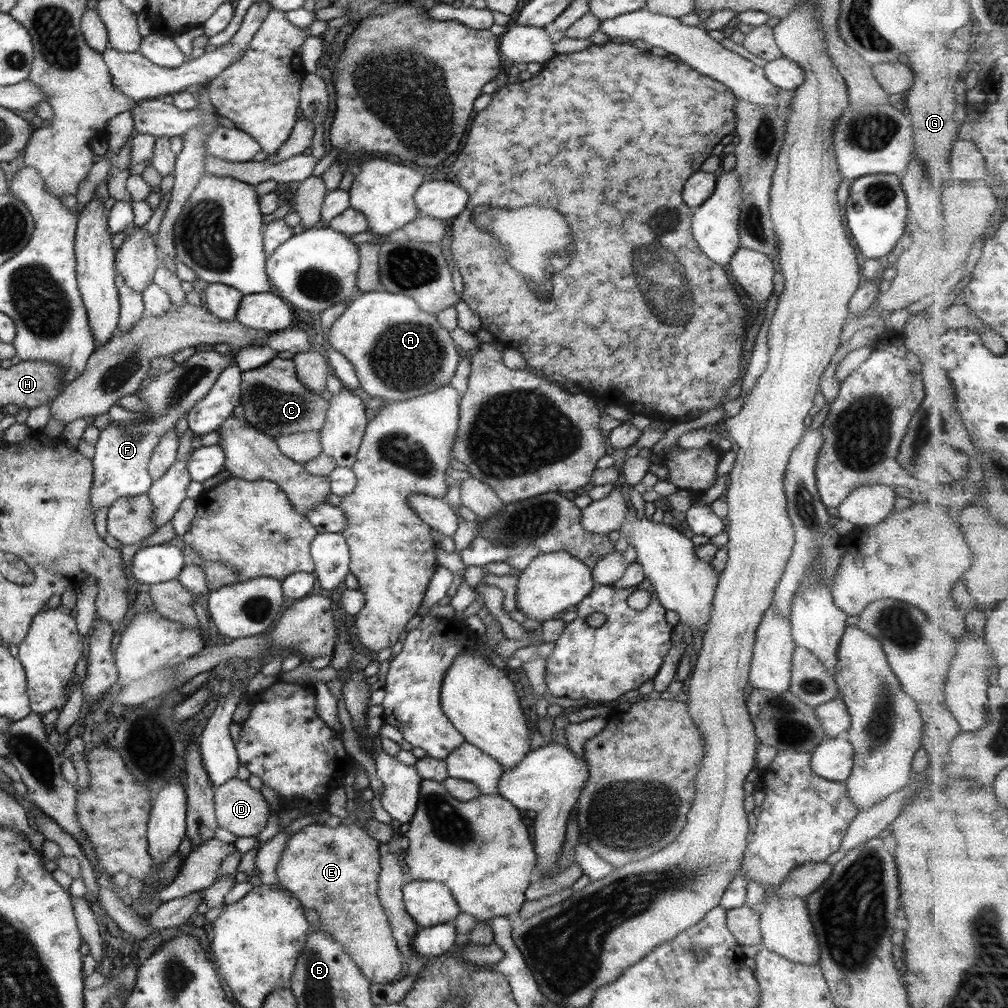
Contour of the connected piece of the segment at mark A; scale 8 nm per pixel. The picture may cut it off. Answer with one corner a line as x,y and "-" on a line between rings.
386,290
370,291
351,301
348,308
329,326
328,343
353,365
360,387
370,396
387,401
413,399
448,385
463,358
450,332
438,322
436,314
424,312
409,296

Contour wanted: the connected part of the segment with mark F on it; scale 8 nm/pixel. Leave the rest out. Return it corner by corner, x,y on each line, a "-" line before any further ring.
231,350
228,354
220,354
216,351
211,352
196,352
194,356
190,356
187,360
185,360
181,364
176,364
172,370
169,370
168,372
161,372
161,373
154,373
152,376
147,378
147,381
137,390
137,396
139,396
140,400
146,404
146,409
143,411
140,411
140,418
137,418
135,421
114,421
109,426
107,426
105,429
102,429
99,432
99,439
98,442
95,443
95,453
91,460
91,463
93,464
93,483
92,488
90,491
90,506
92,517
95,515
101,508
105,508
105,506
112,506
114,504
115,500
118,500
119,498
124,498
125,496
133,496
133,495
140,495
140,494
147,494
149,491
150,485
153,483
152,477
149,475
149,462
153,453
153,450
158,446
158,443
162,440
163,434
166,434
173,426
176,426
176,422
182,418
182,416
185,416
185,414
188,414
190,412
191,408
194,408
194,405
204,398
209,392
210,389
214,386
214,383
218,380
218,377
220,376
220,373
227,367
230,366
232,363
235,363
235,351

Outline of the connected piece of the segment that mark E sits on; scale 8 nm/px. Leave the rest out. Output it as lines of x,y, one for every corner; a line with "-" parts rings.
322,823
313,824
306,826
300,830
297,834
294,834
293,837
288,841
285,851
283,852
282,858
279,860
276,874
278,875
278,880
280,881
281,886
286,890
290,891
300,902
301,905
306,910
315,910
318,911
320,915
321,923
323,924
318,931
326,931
328,934
331,934
342,946
345,948
345,951
350,954
352,960
355,960
355,963
360,967
362,974
370,980
371,983
392,983
397,980
398,974
402,972
402,962
400,961
399,948
396,942
396,939
393,937
393,930
384,912
383,906
381,905
380,899
377,895
378,890
378,873
380,872
380,863
379,863
379,854
378,847
380,843
367,834
367,831
354,823
343,823
337,828
327,828

